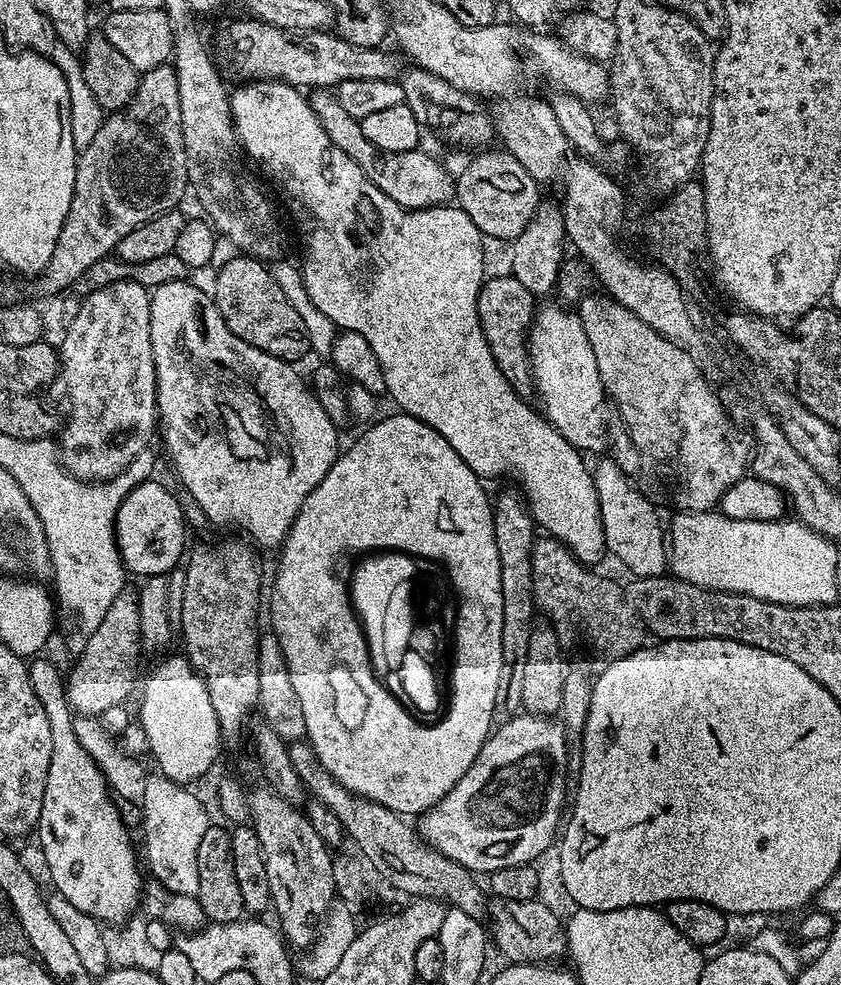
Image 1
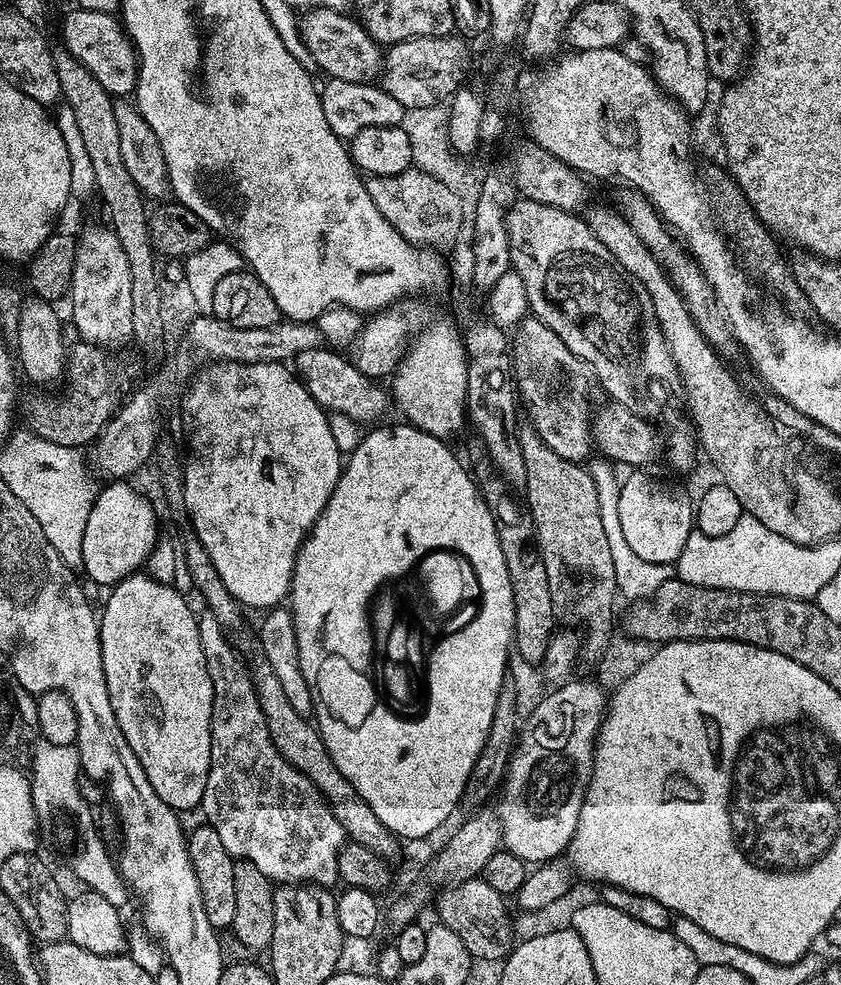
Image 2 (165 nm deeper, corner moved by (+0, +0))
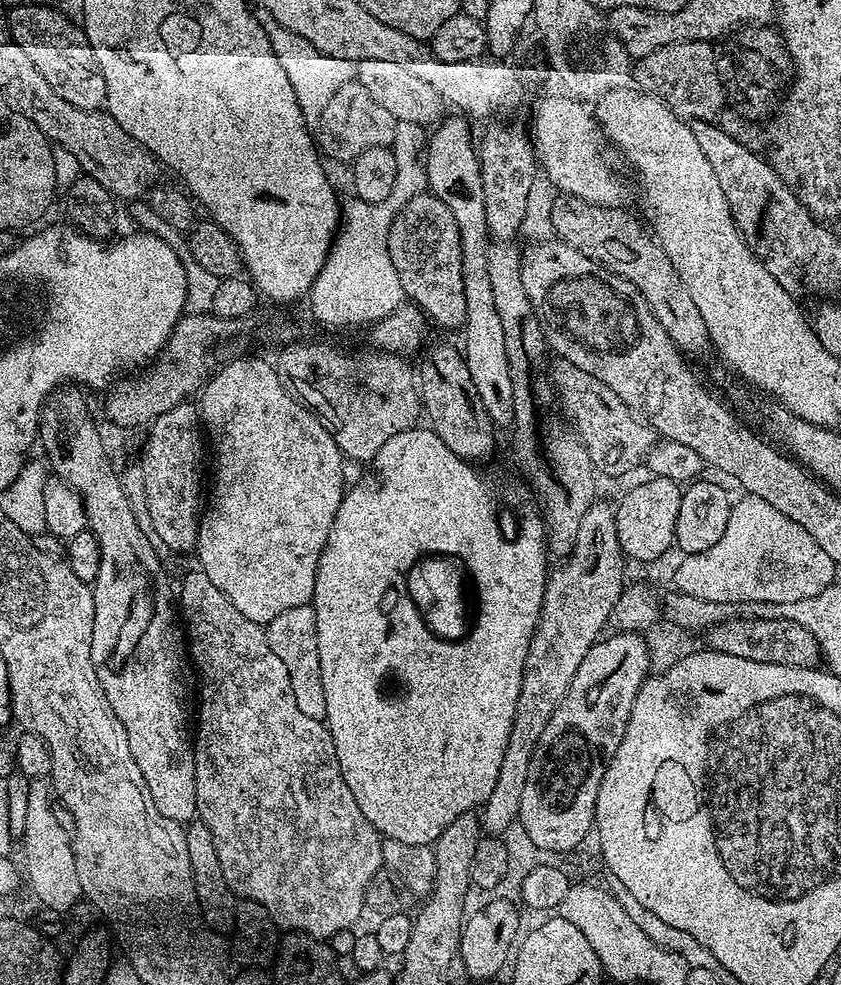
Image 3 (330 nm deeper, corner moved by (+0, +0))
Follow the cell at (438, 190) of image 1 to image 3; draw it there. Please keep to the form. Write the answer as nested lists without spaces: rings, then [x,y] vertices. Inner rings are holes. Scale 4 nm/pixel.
[[[421,194],[396,215],[388,239],[390,262],[398,270],[405,297],[415,304],[429,321],[444,328],[463,329],[467,316],[462,268],[462,242],[458,222],[446,202],[437,196]]]

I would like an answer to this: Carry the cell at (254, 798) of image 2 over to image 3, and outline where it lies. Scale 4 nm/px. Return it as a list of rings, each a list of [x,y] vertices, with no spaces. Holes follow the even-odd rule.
[[[193,570],[188,577],[180,584],[180,600],[178,596],[178,608],[182,613],[182,620],[188,623],[188,632],[186,628],[186,636],[190,641],[190,660],[193,665],[200,664],[200,680],[204,685],[199,685],[198,696],[200,692],[200,725],[194,728],[194,751],[196,754],[196,769],[194,770],[194,778],[196,779],[196,810],[198,818],[206,826],[210,826],[210,834],[214,834],[214,850],[218,850],[218,862],[222,862],[222,874],[226,878],[228,888],[237,897],[245,900],[253,900],[258,902],[259,906],[264,906],[271,914],[274,923],[284,930],[291,930],[296,934],[305,936],[313,936],[316,940],[328,942],[331,937],[338,931],[346,931],[355,929],[356,923],[360,920],[360,915],[366,912],[364,899],[367,896],[367,890],[370,882],[374,878],[374,874],[378,874],[384,863],[382,858],[382,837],[376,831],[376,827],[372,825],[366,818],[366,814],[362,814],[362,810],[358,807],[358,802],[354,798],[354,794],[350,794],[350,786],[346,786],[346,778],[342,778],[342,766],[338,762],[338,754],[334,746],[334,738],[328,732],[327,723],[320,722],[315,725],[316,732],[311,732],[314,728],[313,721],[304,719],[302,710],[298,710],[297,704],[294,702],[294,690],[290,686],[290,674],[286,674],[286,666],[282,662],[282,658],[278,658],[278,654],[274,654],[274,650],[270,650],[270,642],[266,642],[266,634],[261,625],[250,622],[250,618],[246,618],[246,614],[242,614],[238,610],[238,606],[234,606],[234,602],[230,602],[230,598],[226,598],[226,594],[222,594],[222,590],[218,590],[218,586],[214,586],[214,582],[210,582],[210,578],[206,578],[206,574],[199,570]]]

